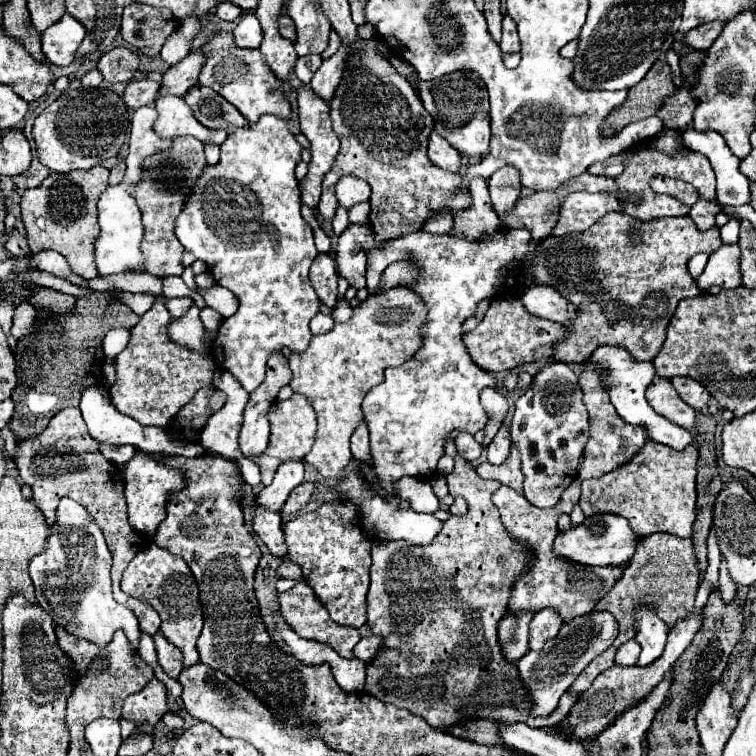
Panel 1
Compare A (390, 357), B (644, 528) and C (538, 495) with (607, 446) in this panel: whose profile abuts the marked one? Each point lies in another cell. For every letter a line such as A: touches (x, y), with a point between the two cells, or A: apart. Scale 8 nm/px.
A: apart
B: touches (615, 468)
C: touches (587, 421)

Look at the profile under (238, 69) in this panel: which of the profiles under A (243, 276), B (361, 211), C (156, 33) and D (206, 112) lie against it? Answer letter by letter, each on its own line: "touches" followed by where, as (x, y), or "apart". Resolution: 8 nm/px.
A: touches (270, 114)
B: apart
C: apart
D: touches (225, 99)

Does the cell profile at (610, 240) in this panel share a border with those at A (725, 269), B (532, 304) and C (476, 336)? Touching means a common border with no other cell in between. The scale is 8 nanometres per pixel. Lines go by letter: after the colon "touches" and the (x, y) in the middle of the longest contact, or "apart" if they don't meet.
A: touches (698, 286)
B: touches (562, 296)
C: touches (558, 339)

